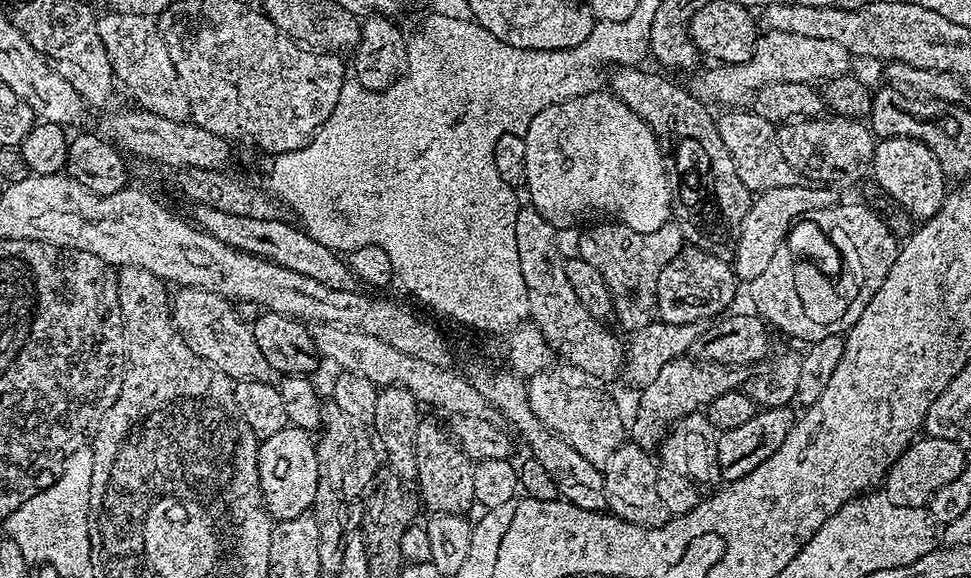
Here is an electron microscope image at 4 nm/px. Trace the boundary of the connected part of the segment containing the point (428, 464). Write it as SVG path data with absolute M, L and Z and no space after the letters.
M428 418L421 419L420 425L417 428L417 436L414 438L415 453L417 454L417 476L415 483L418 487L420 486L418 496L422 501L423 507L425 504L429 508L427 510L429 513L443 514L445 516L462 516L469 511L468 507L473 507L476 498L476 491L474 490L474 464L473 461L468 459L468 455L459 448L459 445L450 439L449 433L445 429L444 432L434 421L428 420Z

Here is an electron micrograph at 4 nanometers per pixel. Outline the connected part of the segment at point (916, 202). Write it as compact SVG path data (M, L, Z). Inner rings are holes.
M886 136L877 143L872 155L871 175L876 175L876 184L897 204L905 208L916 222L928 220L944 205L946 177L938 158L926 145L911 140L908 136Z

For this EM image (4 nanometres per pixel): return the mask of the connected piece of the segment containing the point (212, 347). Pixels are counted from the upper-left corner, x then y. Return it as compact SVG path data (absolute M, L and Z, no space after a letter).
M180 288L171 297L172 323L188 345L206 363L237 380L269 379L272 371L255 341L249 323L238 316L224 297L201 288Z

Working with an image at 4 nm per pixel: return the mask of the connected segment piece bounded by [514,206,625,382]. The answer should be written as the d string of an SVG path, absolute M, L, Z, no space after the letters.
M525 206L517 211L514 222L514 242L518 242L518 266L522 266L522 282L526 282L527 315L534 327L544 335L544 341L553 353L564 359L561 361L567 362L578 370L586 370L586 374L590 374L597 381L608 382L612 371L615 368L617 371L618 365L623 361L625 349L616 341L615 334L607 332L600 325L597 317L591 316L586 310L586 306L582 306L582 302L578 302L574 289L571 288L570 281L566 278L565 257L560 256L560 244L556 241L556 236L558 236L558 229L550 222L546 222L546 218L542 218L542 214L538 214L536 208Z

